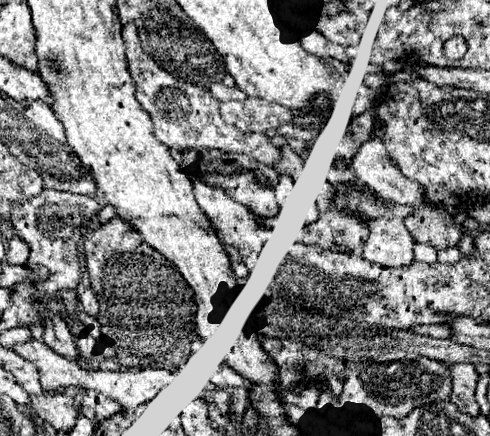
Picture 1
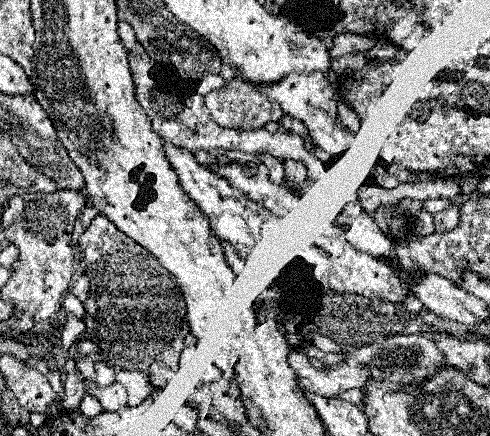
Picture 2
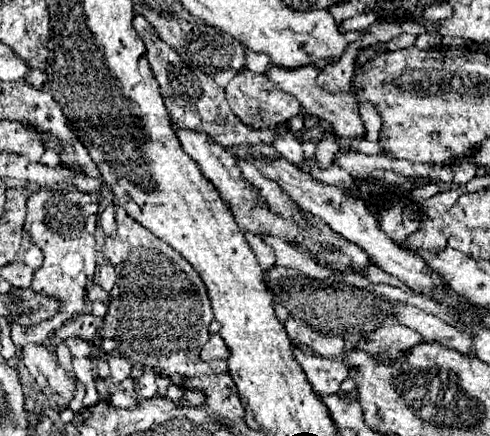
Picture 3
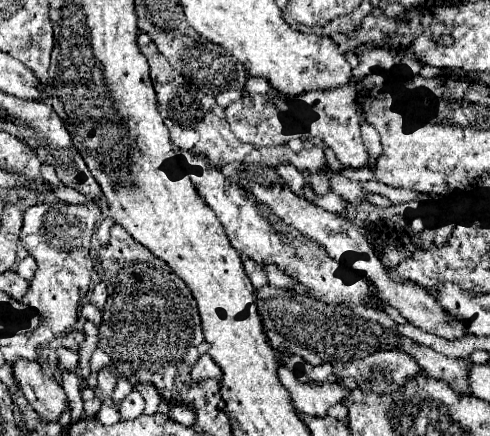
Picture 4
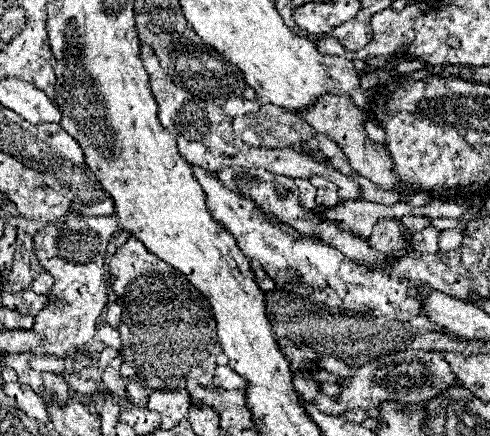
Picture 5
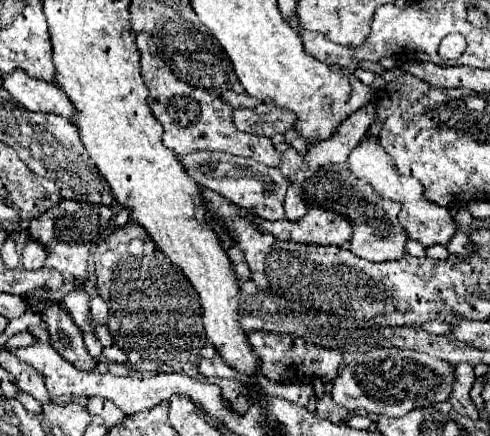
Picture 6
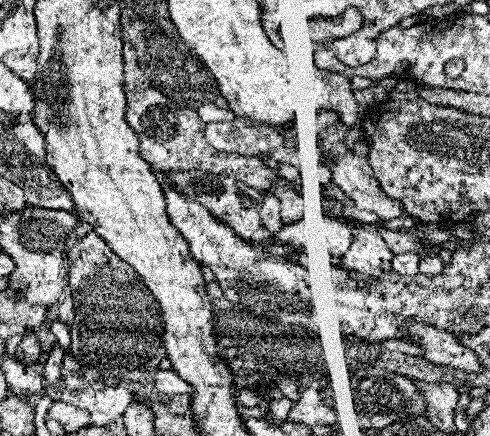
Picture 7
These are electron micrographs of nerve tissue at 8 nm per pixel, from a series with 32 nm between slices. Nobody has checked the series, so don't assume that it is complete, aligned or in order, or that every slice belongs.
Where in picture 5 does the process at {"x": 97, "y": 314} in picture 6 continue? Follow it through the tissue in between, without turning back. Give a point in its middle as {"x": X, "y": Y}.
{"x": 114, "y": 316}

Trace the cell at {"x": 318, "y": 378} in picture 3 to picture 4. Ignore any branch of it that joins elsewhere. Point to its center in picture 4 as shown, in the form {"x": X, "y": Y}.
{"x": 313, "y": 399}

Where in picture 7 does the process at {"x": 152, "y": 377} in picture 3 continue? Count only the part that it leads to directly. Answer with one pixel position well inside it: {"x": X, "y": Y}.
{"x": 74, "y": 420}

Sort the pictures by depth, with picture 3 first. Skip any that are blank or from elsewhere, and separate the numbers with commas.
3, 4, 2, 5, 7, 1, 6

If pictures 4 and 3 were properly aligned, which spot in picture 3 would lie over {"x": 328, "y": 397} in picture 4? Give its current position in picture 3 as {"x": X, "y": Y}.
{"x": 339, "y": 372}

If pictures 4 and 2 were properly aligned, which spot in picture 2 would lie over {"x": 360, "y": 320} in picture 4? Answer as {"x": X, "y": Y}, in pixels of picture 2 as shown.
{"x": 376, "y": 306}

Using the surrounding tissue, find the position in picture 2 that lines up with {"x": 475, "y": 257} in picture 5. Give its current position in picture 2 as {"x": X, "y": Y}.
{"x": 473, "y": 242}

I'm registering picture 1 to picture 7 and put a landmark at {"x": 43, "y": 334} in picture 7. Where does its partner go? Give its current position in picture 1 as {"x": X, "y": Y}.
{"x": 70, "y": 322}

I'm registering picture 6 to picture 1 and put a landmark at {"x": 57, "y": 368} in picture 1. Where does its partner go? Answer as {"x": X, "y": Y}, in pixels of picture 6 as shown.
{"x": 66, "y": 373}

